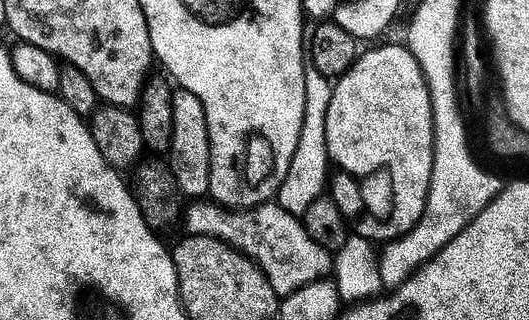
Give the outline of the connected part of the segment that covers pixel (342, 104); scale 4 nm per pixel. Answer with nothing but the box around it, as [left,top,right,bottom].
[328,44,435,242]

